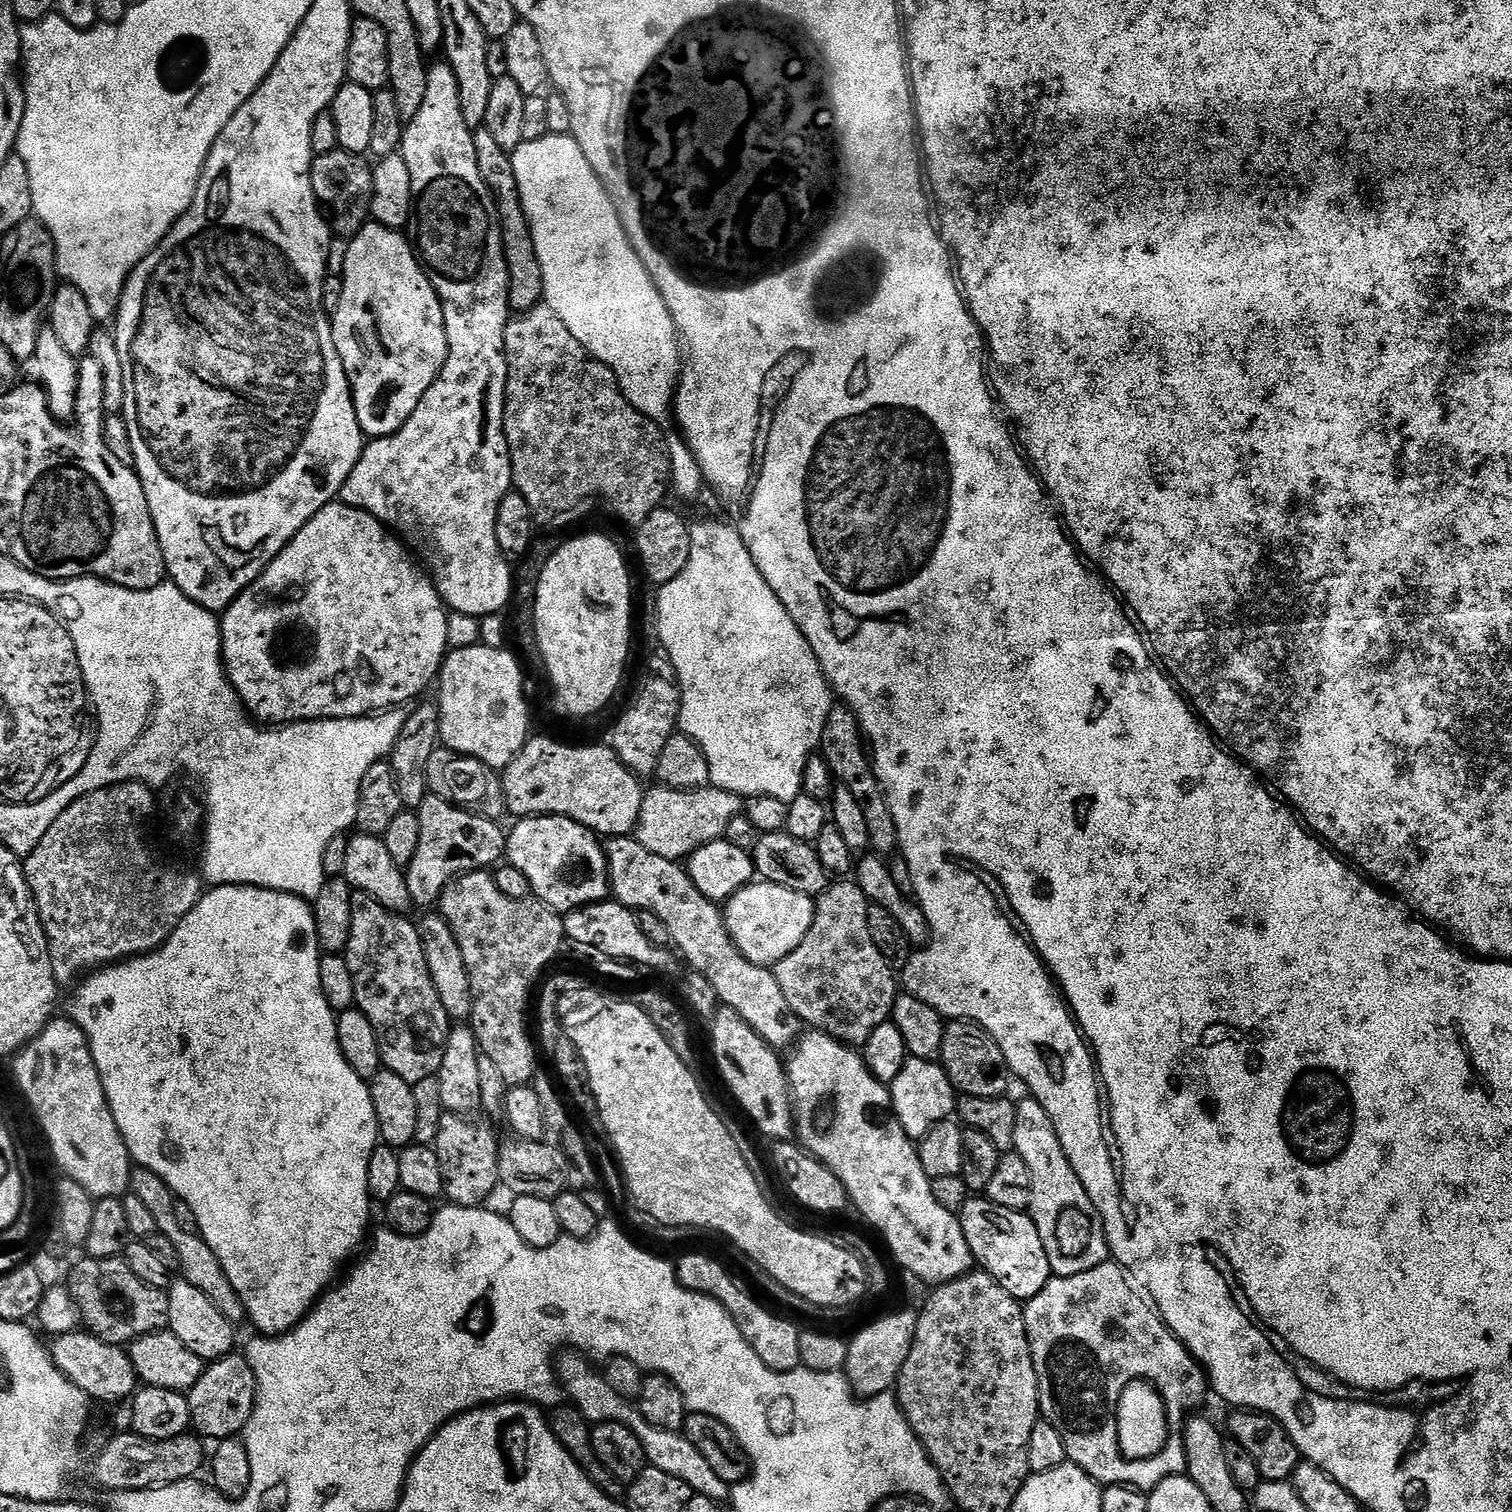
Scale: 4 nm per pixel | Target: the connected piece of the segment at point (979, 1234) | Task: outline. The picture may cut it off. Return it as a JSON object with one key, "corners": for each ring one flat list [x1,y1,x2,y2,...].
{"corners":[[970,1198,958,1215,973,1261,993,1276,1006,1294,1027,1302,1033,1300,1053,1279,1050,1258,1046,1258,1046,1246,1042,1246,1038,1226,1034,1226,1027,1211,1006,1210,1006,1206,998,1206,986,1198]]}

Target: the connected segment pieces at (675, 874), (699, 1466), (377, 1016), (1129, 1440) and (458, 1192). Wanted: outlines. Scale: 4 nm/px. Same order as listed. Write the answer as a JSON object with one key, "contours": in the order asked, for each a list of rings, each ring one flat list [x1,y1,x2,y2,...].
{"contours":[[[632,836,611,837,604,844,604,855,608,857,608,883,616,903,658,917,666,930,670,930,675,951,684,955,691,971,702,974,714,986,723,1007,734,1010,771,1048,791,1049,802,1035,802,1022,794,1010,790,1010,790,1002,786,1002,786,994,782,994,782,986,778,986,775,971,750,962,734,946,717,901,708,900,677,861,650,854,650,850]],[[564,1350,559,1353,554,1364,554,1371,558,1377,558,1383,563,1395,568,1396,571,1403,584,1415,585,1420,592,1424,601,1424,607,1420,613,1420,619,1424,625,1424,642,1442,644,1459,649,1465,658,1470,666,1470,666,1474,674,1474,674,1478,682,1478,686,1486,692,1488,697,1496,705,1496,717,1502,724,1502,729,1499,730,1485,722,1482,718,1474,714,1474,714,1469,707,1464,706,1458,698,1454,698,1449,690,1446,690,1442,680,1432,671,1432,655,1428,650,1422,644,1420,644,1415,640,1413,639,1407,635,1403,624,1400,606,1382,603,1371,591,1368,589,1357,575,1350]],[[353,895,350,938,342,955,354,978,355,1007,374,1026,381,1065,414,1085,435,1076,442,1066,442,1029,450,1018,438,1002,434,982,430,982,420,929,408,919,407,915,386,910,374,898]],[[1136,1378,1128,1380,1114,1404,1112,1410,1114,1420,1114,1440,1116,1440,1116,1454,1126,1464,1144,1464,1168,1450,1172,1438,1172,1418,1168,1398,1160,1390,1158,1382,1150,1378]],[[445,1114,438,1126,435,1150,438,1154,438,1166,442,1168,443,1195,448,1196,447,1203,458,1208,478,1208,485,1203,484,1200,500,1184,498,1174,498,1139,484,1124,475,1124,472,1118,464,1114]]]}

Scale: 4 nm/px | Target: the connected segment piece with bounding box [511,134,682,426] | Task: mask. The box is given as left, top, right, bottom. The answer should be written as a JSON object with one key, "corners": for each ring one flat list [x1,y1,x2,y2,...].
{"corners":[[549,134,537,140,525,140,524,143,517,146,515,152,511,153,511,157,514,166,514,178,518,178,520,201,532,231,534,250,538,254,538,262,542,266,542,278,544,279,543,303,548,304,550,310,554,310,554,314,558,314,558,318,562,318,562,322,566,322,566,330,570,330,570,334,574,334,574,338,578,338,578,342,582,342,584,349,595,360,605,364,616,375,616,381,622,390,622,394,630,402,630,406,634,406,634,410,638,410,643,416,656,421,661,426,667,425,667,420,671,421,674,416,676,386,680,383,682,341,677,333,674,318,670,314,658,286,654,286,642,258,636,253,632,243,628,241,628,236,624,233,624,227,616,213,616,207,612,205,612,199,608,197,608,191,602,186,600,179,594,174,590,162,586,162,586,154,582,154,582,146,578,146,578,142,570,134,567,136]]}

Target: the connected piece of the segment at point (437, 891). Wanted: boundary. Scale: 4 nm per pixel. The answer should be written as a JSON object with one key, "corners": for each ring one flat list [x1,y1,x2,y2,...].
{"corners":[[431,794,424,797,418,815,421,826,418,850,415,851,414,858,408,863,404,873,410,898,417,909,428,910,439,905,444,887,451,884,457,876,491,869,505,855,505,829,502,830,494,821,487,820,484,817,487,815,477,814,464,806,448,804,442,798]]}

